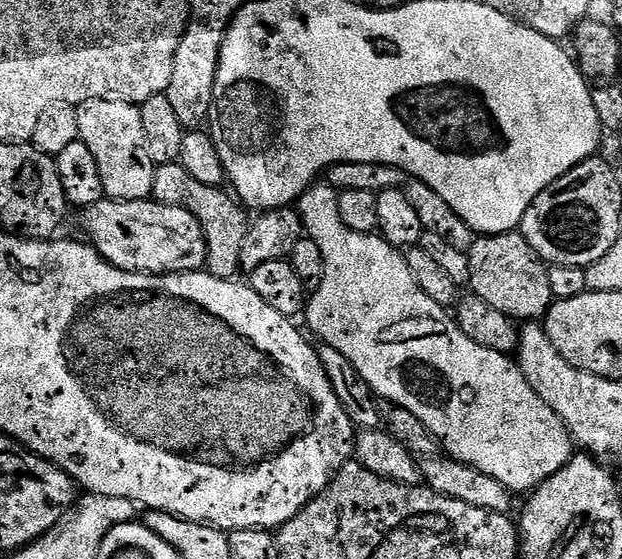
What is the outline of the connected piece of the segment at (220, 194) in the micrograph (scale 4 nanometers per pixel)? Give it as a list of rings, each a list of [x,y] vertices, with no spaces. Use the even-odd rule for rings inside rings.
[[[161,163],[154,171],[152,200],[164,205],[183,207],[195,215],[205,232],[205,263],[204,268],[219,279],[228,281],[238,276],[241,269],[239,251],[242,249],[243,237],[246,235],[251,217],[248,212],[225,189],[199,183],[187,173],[180,163]]]

